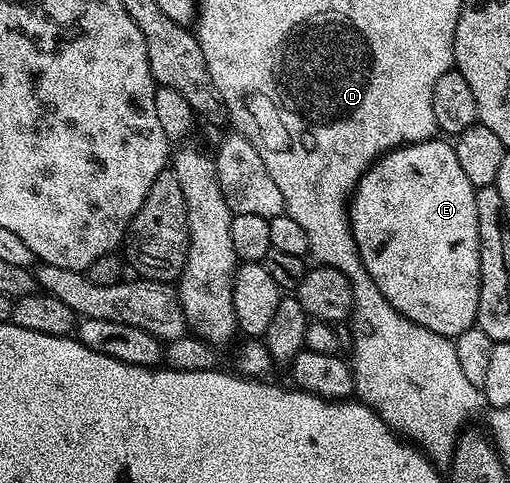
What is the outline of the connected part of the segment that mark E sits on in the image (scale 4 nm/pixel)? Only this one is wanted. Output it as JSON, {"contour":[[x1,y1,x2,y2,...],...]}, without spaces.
{"contour":[[445,138,407,143,405,147,386,152,362,174,349,200,348,214,364,269,392,309,424,329,447,337,475,326,480,301,476,188,464,177,453,146]]}

